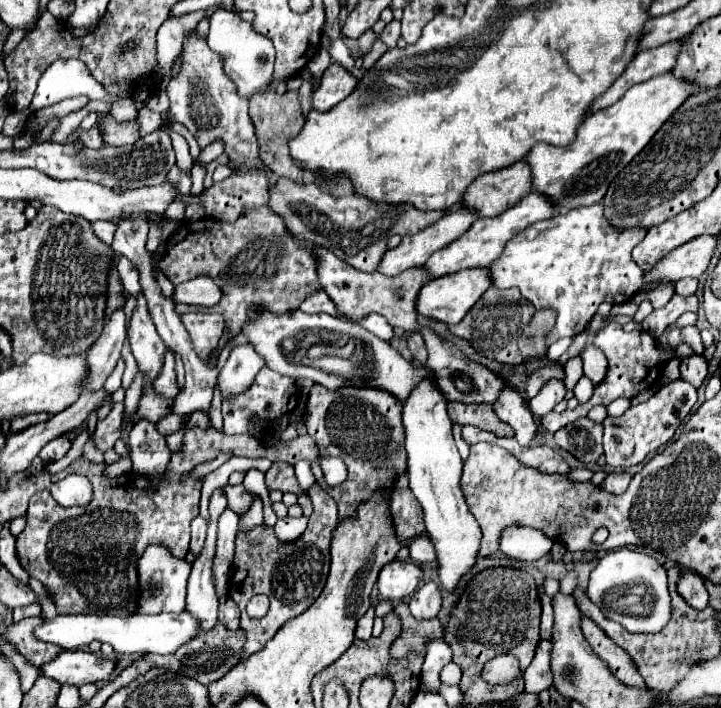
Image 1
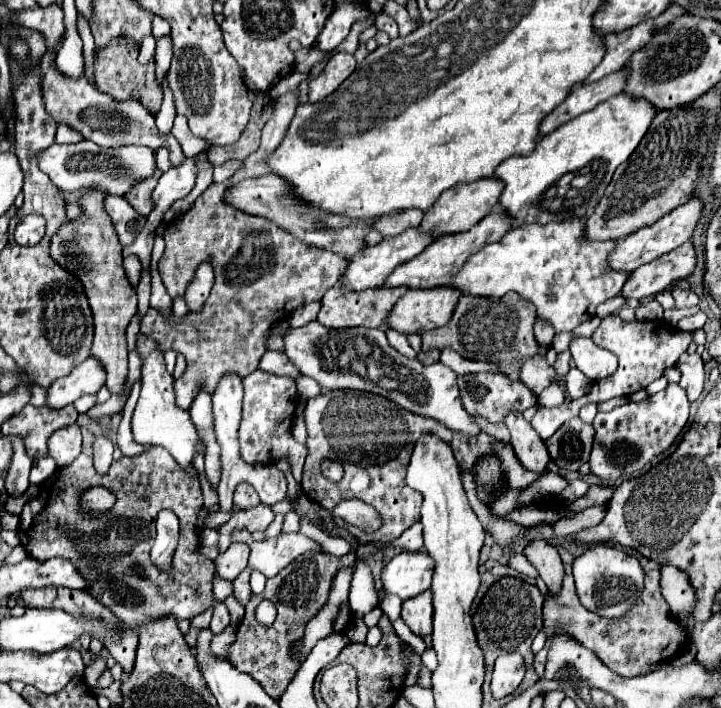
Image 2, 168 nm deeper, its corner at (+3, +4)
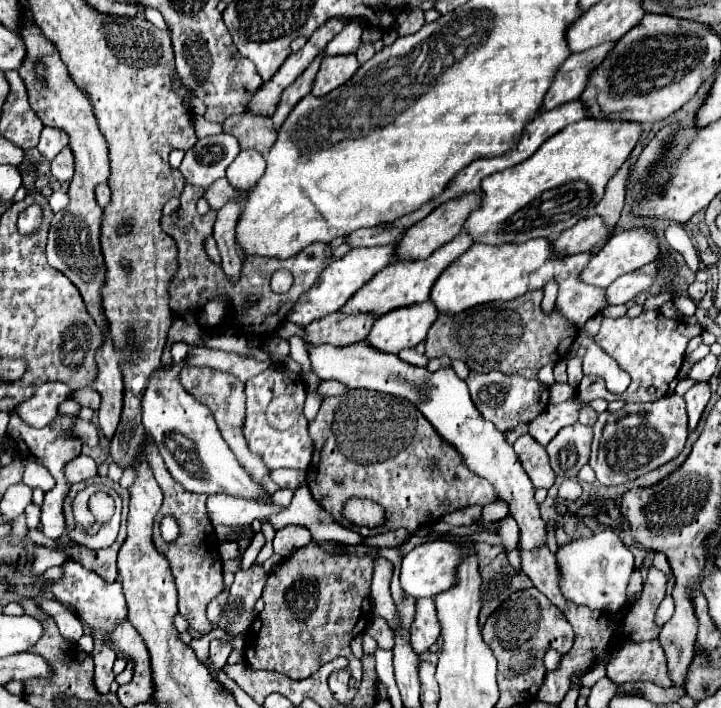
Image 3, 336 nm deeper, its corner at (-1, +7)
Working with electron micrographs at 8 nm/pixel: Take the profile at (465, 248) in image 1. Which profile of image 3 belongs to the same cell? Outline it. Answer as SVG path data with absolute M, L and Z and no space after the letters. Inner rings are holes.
M460 233L450 243L442 245L440 249L436 249L424 261L400 261L396 265L384 267L364 287L360 287L360 291L356 291L356 295L352 295L352 299L348 299L348 303L340 311L348 313L348 315L350 313L354 313L354 315L356 313L370 313L374 317L382 317L388 311L426 301L428 299L428 291L432 289L432 283L438 279L440 271L444 271L444 267L448 267L448 263L452 263L452 259L462 255L470 245L472 245L472 239L468 239L468 235Z

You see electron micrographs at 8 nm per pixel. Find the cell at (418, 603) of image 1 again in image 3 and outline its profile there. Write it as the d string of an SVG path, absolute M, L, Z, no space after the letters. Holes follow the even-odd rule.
M420 599L416 603L416 617L412 623L412 647L418 655L428 651L440 637L440 621L432 599Z

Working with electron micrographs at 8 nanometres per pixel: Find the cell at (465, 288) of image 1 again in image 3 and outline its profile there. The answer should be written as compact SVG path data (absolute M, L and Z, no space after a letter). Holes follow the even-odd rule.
M432 301L396 309L374 321L366 343L378 351L396 355L398 351L416 347L420 341L424 341L436 319L438 311L432 307Z

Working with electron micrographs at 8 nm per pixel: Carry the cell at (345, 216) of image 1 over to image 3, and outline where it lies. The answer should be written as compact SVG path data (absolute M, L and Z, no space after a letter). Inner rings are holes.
M218 179L218 181L212 183L212 187L208 187L208 191L204 193L204 199L208 201L210 209L216 209L216 211L218 211L220 207L224 207L224 203L228 203L228 201L232 201L232 199L236 199L236 197L244 199L246 195L236 193L236 191L232 189L232 185L228 183L228 179Z

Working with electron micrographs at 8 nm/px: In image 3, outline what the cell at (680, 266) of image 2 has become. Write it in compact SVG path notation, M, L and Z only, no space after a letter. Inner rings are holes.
M648 263L632 273L626 273L618 277L608 289L606 289L606 301L608 305L624 305L632 301L640 291L648 289L652 285L652 277L658 275L658 263Z

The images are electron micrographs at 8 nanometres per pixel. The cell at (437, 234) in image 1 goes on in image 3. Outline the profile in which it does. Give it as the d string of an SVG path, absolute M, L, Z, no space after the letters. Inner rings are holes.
M384 245L384 247L362 247L362 249L352 249L348 251L342 259L330 263L320 277L316 279L314 287L308 289L304 293L304 297L300 299L298 305L292 307L292 311L288 313L288 321L306 327L316 319L322 319L334 311L338 311L368 279L372 279L372 275L376 275L376 271L384 269L390 259L394 257L394 245Z

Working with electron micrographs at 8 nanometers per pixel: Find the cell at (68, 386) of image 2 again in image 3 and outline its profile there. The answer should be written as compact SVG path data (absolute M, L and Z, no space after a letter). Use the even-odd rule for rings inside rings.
M44 383L30 399L18 403L10 413L24 419L30 427L44 427L58 415L58 405L70 399L70 393L72 389L64 383Z

